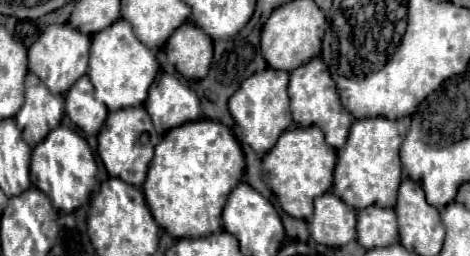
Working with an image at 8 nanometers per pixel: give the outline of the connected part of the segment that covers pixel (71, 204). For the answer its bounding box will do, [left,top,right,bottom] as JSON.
[31,127,97,211]

